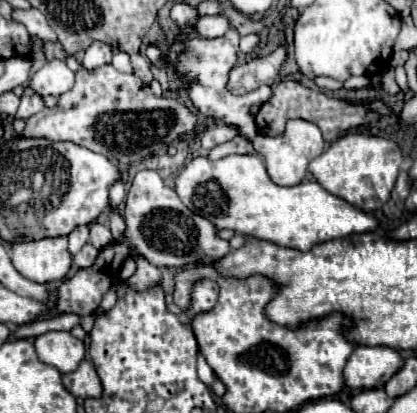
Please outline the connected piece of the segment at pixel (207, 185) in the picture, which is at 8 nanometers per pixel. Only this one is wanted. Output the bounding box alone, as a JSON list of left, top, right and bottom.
[175,154,383,252]

